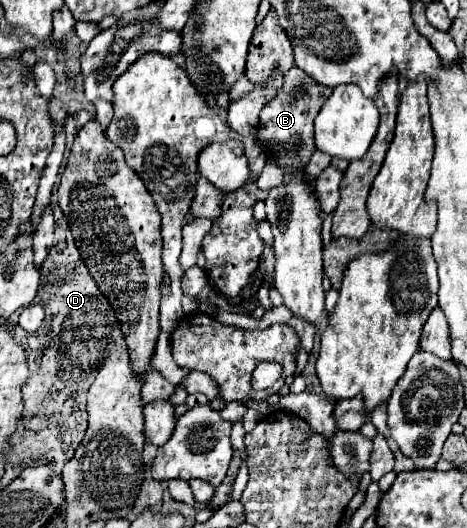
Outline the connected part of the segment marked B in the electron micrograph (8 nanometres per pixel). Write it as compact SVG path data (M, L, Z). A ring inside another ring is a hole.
M293 66L289 72L285 72L283 88L279 90L279 94L271 102L267 102L267 106L263 106L263 110L261 110L261 122L259 122L259 130L257 130L259 144L269 152L273 150L273 144L283 144L287 148L287 152L283 154L283 164L287 164L291 154L295 154L295 160L301 166L307 166L309 158L315 152L313 120L329 96L331 96L331 88L319 86L319 82L315 82L313 78L307 78L307 74L303 74L303 70ZM291 90L297 90L295 100L291 100L291 96L289 96ZM295 144L299 144L299 146L293 148Z

